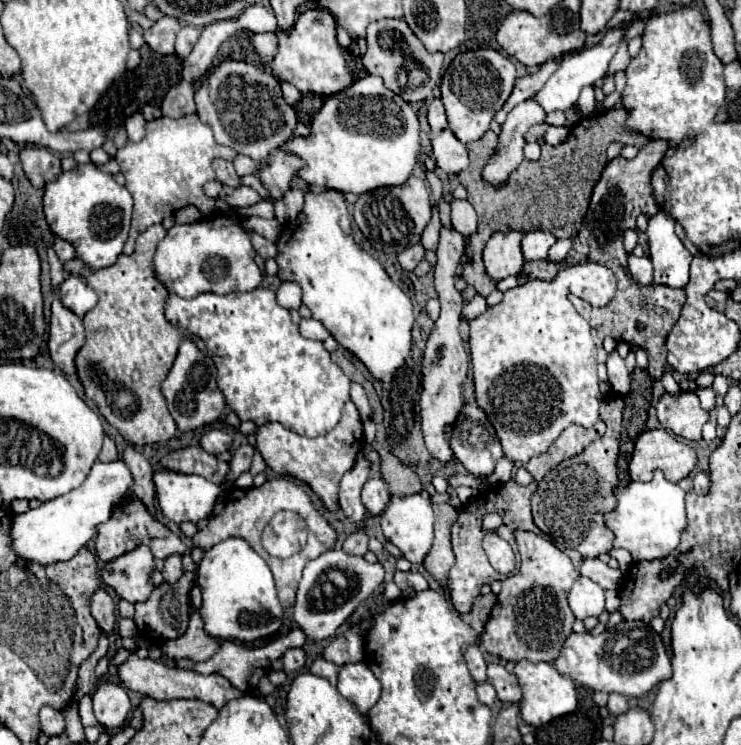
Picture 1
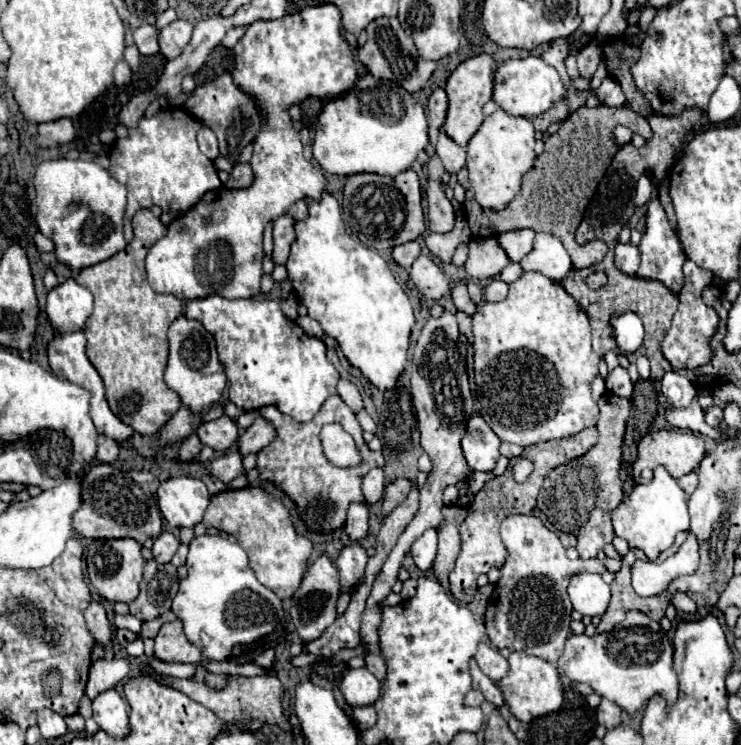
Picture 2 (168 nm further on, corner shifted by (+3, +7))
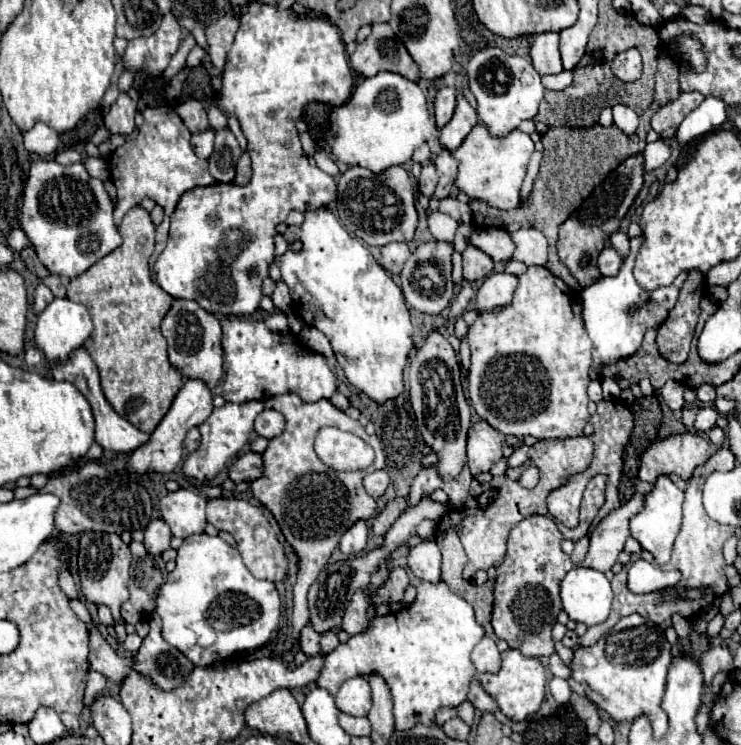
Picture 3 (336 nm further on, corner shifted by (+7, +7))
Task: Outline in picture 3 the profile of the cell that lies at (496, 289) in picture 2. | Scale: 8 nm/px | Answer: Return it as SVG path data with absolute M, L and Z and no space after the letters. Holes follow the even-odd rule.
M492 273L478 289L478 295L476 295L478 309L490 311L490 309L508 305L508 301L512 301L512 293L516 285L518 285L518 277L508 273Z

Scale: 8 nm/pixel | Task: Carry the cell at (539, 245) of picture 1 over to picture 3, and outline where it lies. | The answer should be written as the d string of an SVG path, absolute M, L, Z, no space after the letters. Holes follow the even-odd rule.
M488 227L488 229L480 229L474 231L470 237L470 243L476 245L478 249L482 249L484 253L488 253L494 261L508 261L516 249L512 237L508 231L498 229L498 227Z

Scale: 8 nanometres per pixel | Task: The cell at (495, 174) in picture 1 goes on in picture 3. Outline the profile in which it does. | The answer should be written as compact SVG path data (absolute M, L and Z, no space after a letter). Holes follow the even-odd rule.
M478 123L454 153L454 157L460 161L456 187L472 199L482 201L490 207L516 209L520 203L520 189L532 153L534 143L530 135L522 133L520 129L510 131L506 137L492 137L488 127L484 127L484 123Z

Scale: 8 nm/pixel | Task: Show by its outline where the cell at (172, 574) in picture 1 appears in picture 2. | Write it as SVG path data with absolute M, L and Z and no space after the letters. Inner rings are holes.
M162 531L160 537L154 539L154 547L152 547L152 555L158 563L170 563L170 559L174 557L176 549L180 547L180 541L176 539L176 535Z

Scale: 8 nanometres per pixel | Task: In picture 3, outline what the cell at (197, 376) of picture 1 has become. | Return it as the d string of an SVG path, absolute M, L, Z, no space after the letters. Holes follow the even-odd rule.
M174 299L170 311L162 319L162 335L168 341L168 357L172 367L178 369L184 379L204 381L210 389L218 385L224 373L224 355L220 347L220 339L222 339L220 323L212 313L200 309L196 301Z

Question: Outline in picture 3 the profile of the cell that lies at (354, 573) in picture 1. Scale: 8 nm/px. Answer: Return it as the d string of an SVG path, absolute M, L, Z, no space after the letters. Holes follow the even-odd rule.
M312 623L302 627L300 631L300 649L310 657L320 653L320 633L314 629Z

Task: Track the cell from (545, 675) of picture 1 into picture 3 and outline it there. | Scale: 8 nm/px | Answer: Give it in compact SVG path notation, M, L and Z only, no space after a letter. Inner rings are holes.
M506 649L502 653L502 669L496 675L484 673L478 679L484 685L484 689L496 699L500 711L512 721L524 721L530 715L538 713L546 699L546 669L544 669L544 665L538 659L524 657L516 649Z

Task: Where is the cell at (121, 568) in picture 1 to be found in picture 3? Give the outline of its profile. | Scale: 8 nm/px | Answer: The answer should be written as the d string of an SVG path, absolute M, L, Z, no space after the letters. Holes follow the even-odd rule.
M88 531L80 537L80 551L78 551L78 573L80 573L80 583L82 583L82 593L86 601L96 603L96 605L106 605L112 609L114 622L123 622L128 634L135 632L135 627L126 623L120 614L120 605L128 601L128 581L130 581L130 547L120 539L120 535L110 533L94 533Z

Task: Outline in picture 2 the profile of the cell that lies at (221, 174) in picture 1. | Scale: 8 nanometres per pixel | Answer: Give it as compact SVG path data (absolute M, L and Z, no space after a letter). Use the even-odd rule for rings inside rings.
M202 123L196 137L198 137L198 147L200 147L200 151L202 151L208 159L216 159L216 157L220 155L220 153L218 153L216 135L214 135L214 131L212 131L210 127L206 127L206 125Z

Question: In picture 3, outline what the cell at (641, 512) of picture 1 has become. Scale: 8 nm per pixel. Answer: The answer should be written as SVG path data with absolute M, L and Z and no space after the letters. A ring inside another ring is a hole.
M660 475L652 487L644 495L644 507L642 511L630 519L630 535L642 545L642 549L650 551L654 555L654 561L658 565L668 563L674 539L682 525L682 503L684 503L684 491L680 491L668 475Z

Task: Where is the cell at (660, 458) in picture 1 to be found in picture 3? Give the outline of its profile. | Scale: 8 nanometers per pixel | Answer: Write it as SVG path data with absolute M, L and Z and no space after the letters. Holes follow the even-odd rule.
M696 433L656 439L640 457L638 479L650 485L658 475L678 475L682 479L690 479L694 467L708 461L708 457L708 443Z

